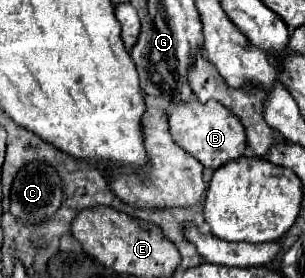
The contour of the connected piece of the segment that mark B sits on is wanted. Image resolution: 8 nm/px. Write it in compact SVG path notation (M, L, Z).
M192 96L188 102L168 102L166 112L168 112L170 134L174 142L178 142L180 148L184 148L196 160L200 160L204 168L216 170L224 162L236 160L242 156L244 146L246 146L244 126L230 110L226 110L216 100L202 104L196 96Z

